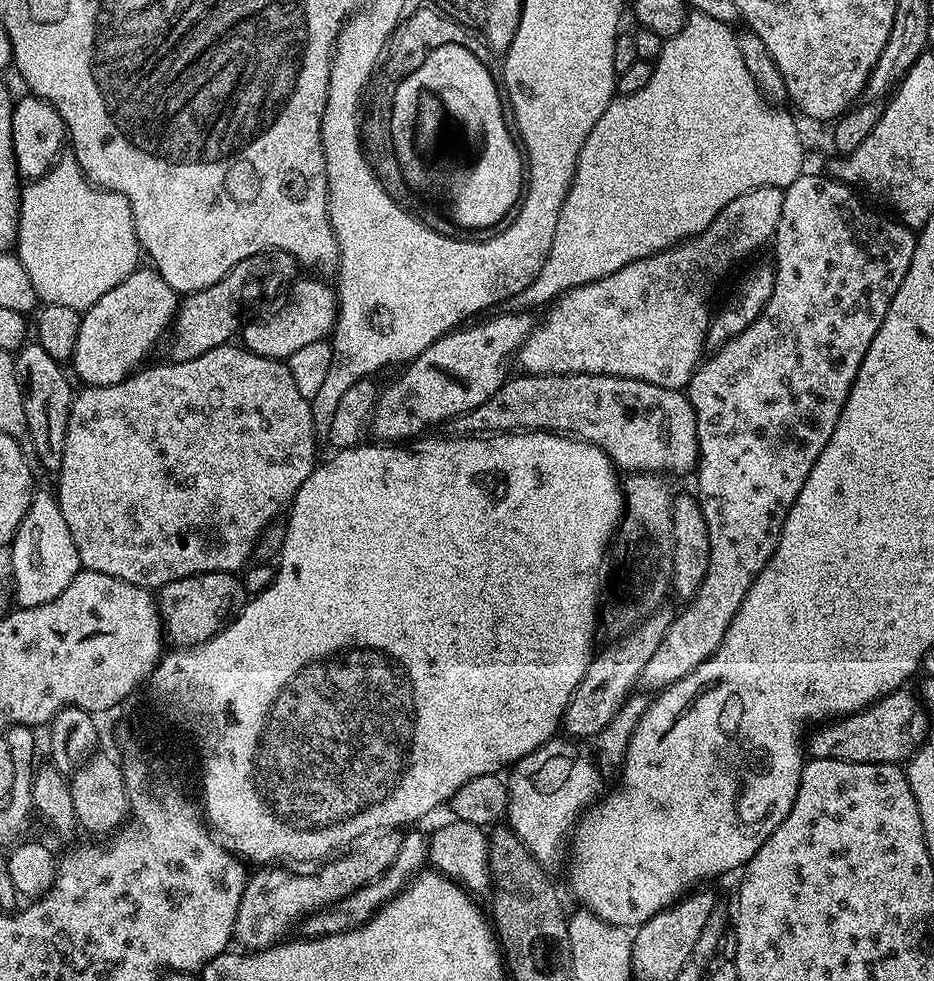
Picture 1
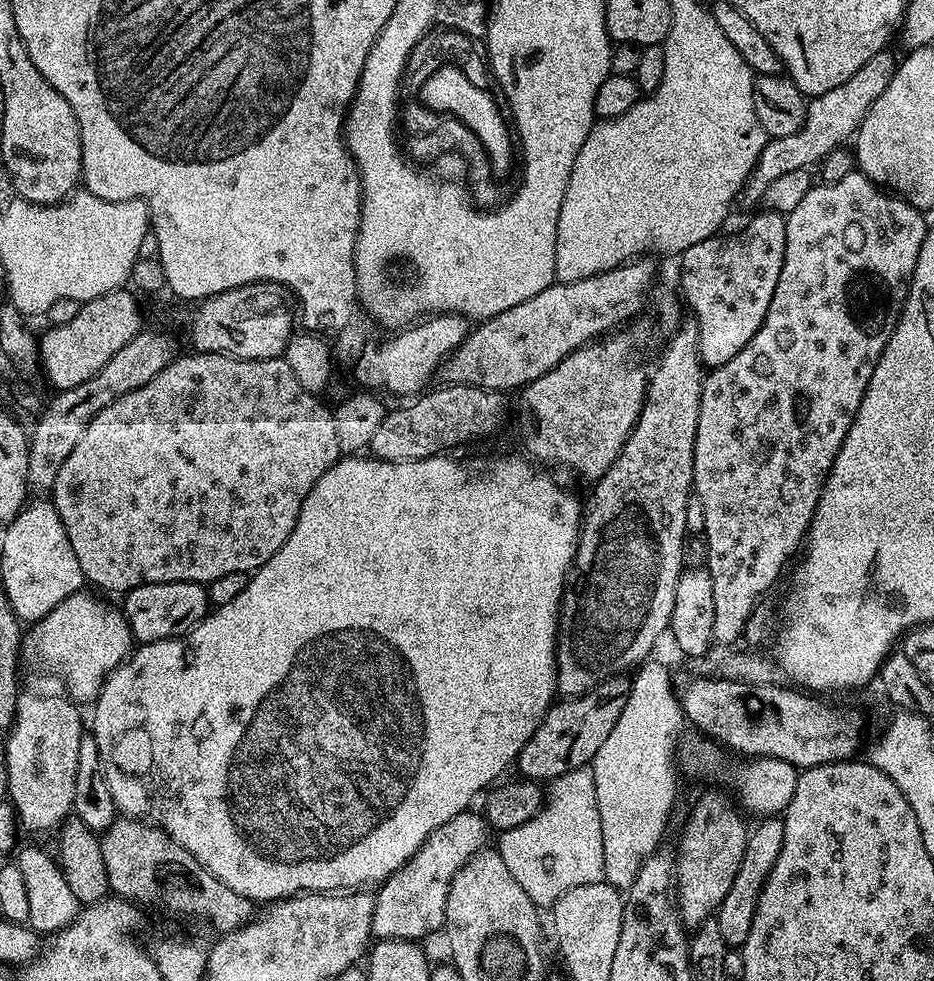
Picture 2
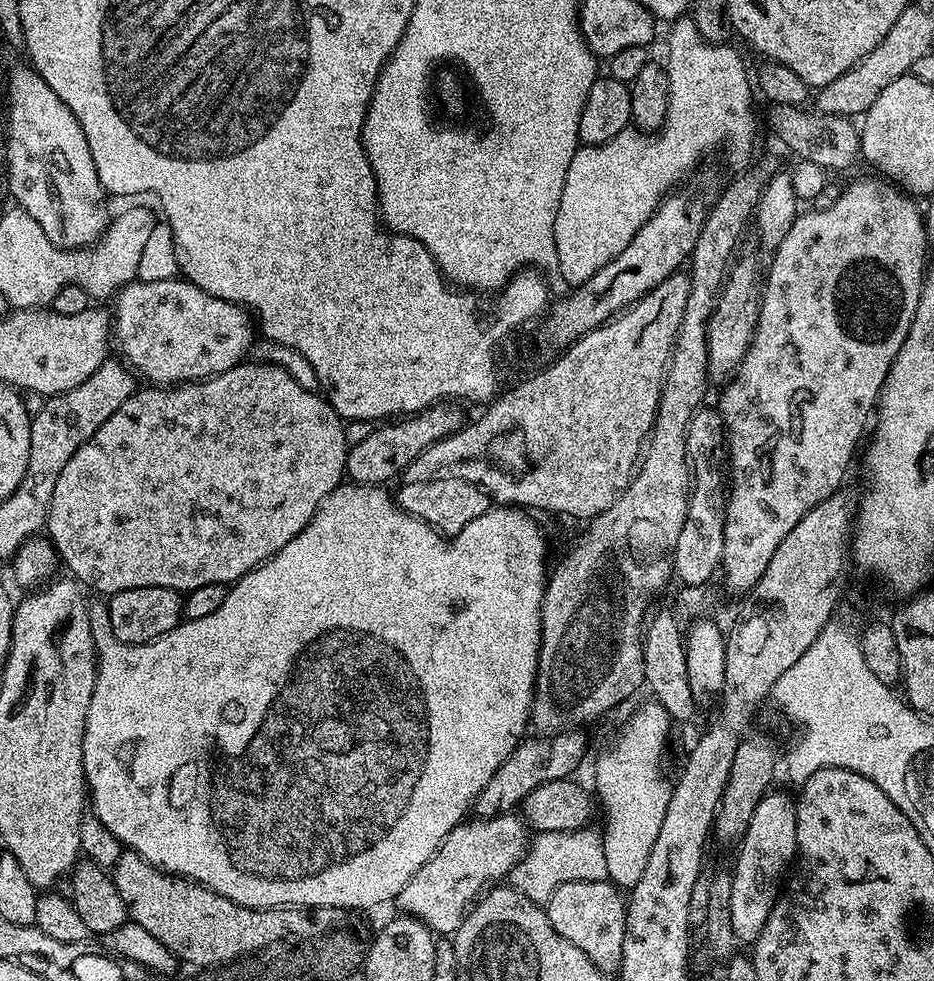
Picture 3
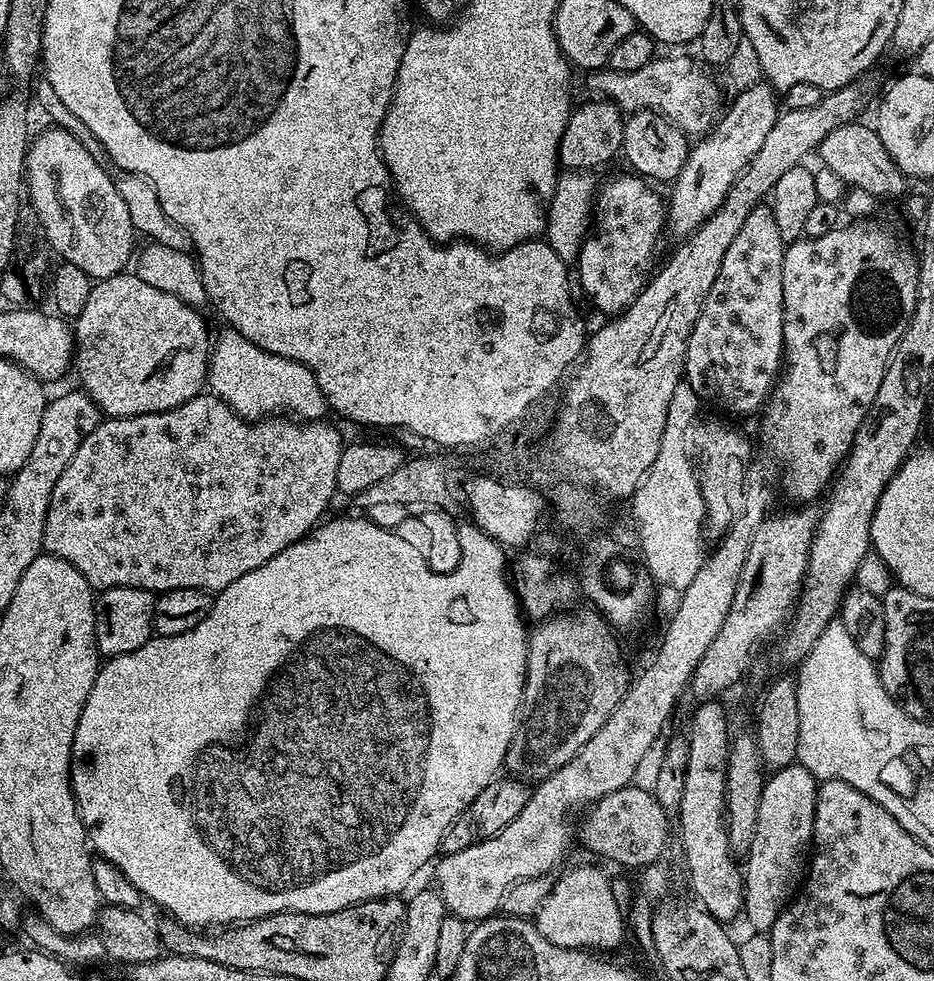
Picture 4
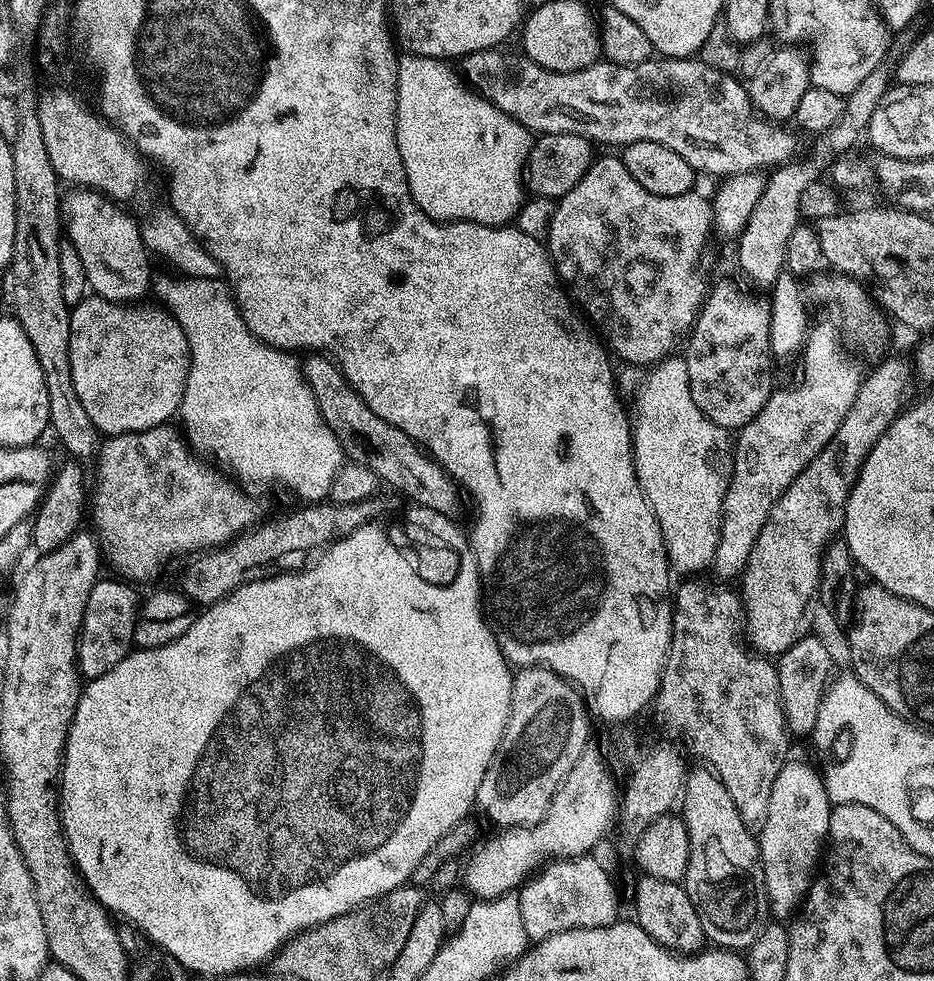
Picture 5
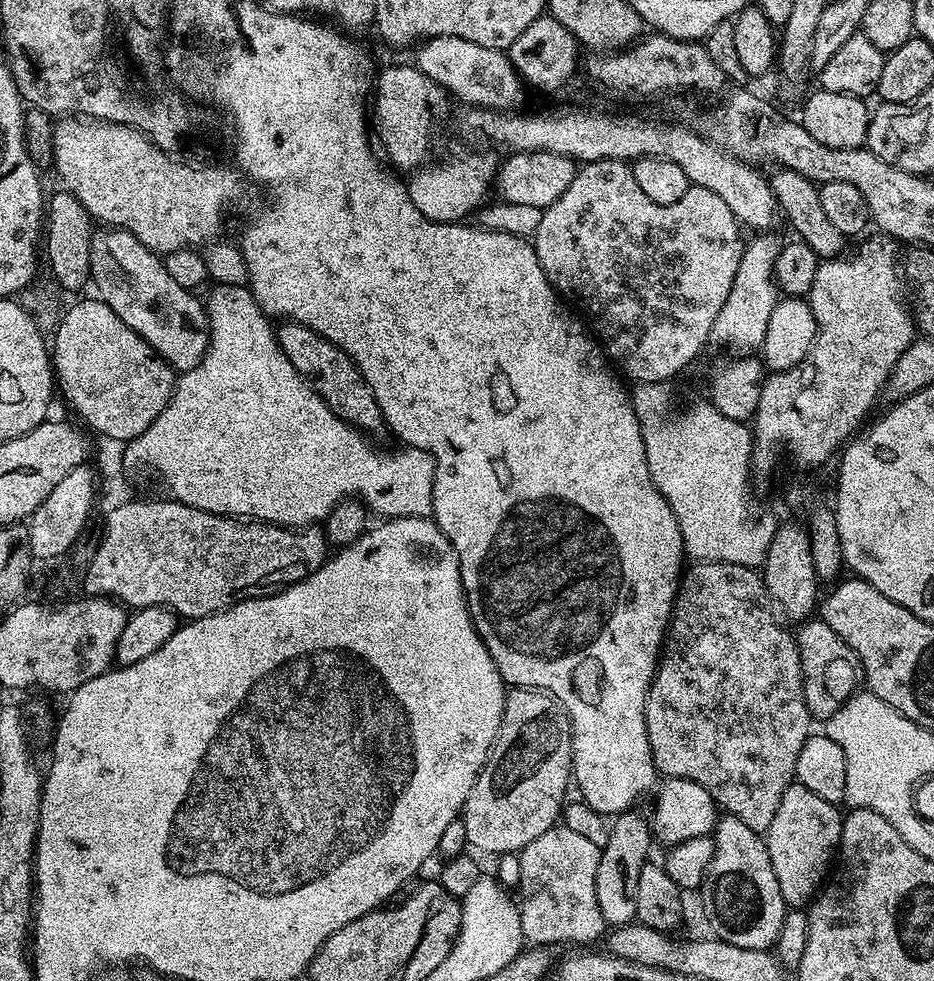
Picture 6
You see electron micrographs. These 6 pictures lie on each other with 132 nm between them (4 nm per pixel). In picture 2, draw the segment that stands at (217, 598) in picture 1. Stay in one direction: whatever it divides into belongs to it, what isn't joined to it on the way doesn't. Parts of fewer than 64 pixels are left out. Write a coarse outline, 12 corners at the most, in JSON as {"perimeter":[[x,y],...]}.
{"perimeter":[[194,582],[143,584],[123,597],[133,641],[184,638],[208,615]]}

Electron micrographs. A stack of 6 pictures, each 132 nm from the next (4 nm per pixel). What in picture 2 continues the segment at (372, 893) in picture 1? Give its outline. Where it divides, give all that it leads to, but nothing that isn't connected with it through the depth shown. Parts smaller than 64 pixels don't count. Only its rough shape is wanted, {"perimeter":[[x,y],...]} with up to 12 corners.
{"perimeter":[[475,810],[442,822],[379,885],[376,940],[445,927],[446,894],[485,847]]}

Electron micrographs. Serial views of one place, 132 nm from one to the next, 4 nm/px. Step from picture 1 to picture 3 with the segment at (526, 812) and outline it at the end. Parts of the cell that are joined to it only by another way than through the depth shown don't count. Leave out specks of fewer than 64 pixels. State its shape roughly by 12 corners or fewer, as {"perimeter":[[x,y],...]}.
{"perimeter":[[592,826],[531,837],[511,883],[544,906],[566,882],[608,880]]}

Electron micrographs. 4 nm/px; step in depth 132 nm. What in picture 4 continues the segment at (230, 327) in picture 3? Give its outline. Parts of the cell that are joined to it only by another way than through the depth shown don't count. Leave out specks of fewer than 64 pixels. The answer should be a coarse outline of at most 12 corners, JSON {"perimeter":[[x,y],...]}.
{"perimeter":[[128,270],[93,283],[74,368],[105,417],[208,383],[199,307]]}

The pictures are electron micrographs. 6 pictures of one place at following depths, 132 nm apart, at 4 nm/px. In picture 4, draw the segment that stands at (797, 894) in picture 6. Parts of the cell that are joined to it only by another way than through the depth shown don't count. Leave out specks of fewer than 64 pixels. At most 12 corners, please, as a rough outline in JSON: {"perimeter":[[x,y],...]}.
{"perimeter":[[765,779],[743,919],[771,933],[806,876],[818,781]]}

